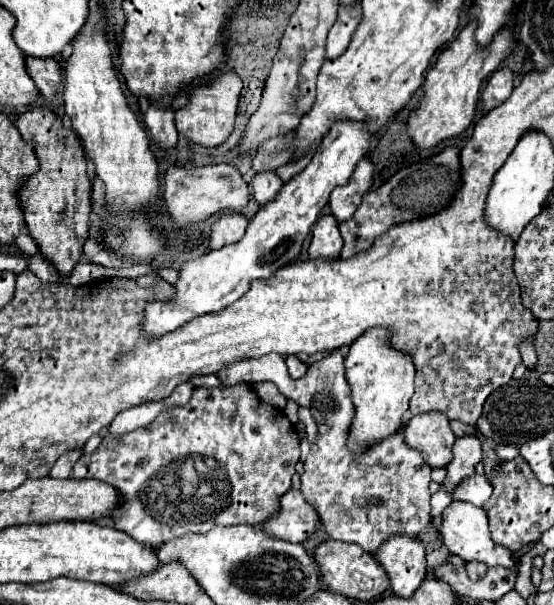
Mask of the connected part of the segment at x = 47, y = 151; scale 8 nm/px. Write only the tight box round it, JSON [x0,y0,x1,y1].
[16,109,92,277]

